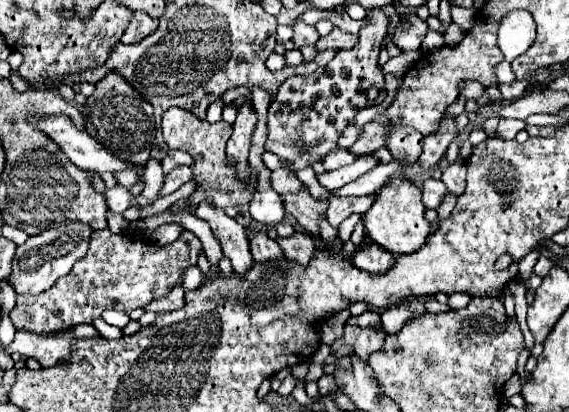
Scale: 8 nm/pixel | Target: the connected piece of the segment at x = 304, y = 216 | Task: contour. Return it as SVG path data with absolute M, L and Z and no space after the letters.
M301 190L299 194L285 194L283 200L287 212L297 218L301 228L311 236L319 236L319 220L327 218L329 200L327 198L317 200L307 190Z

